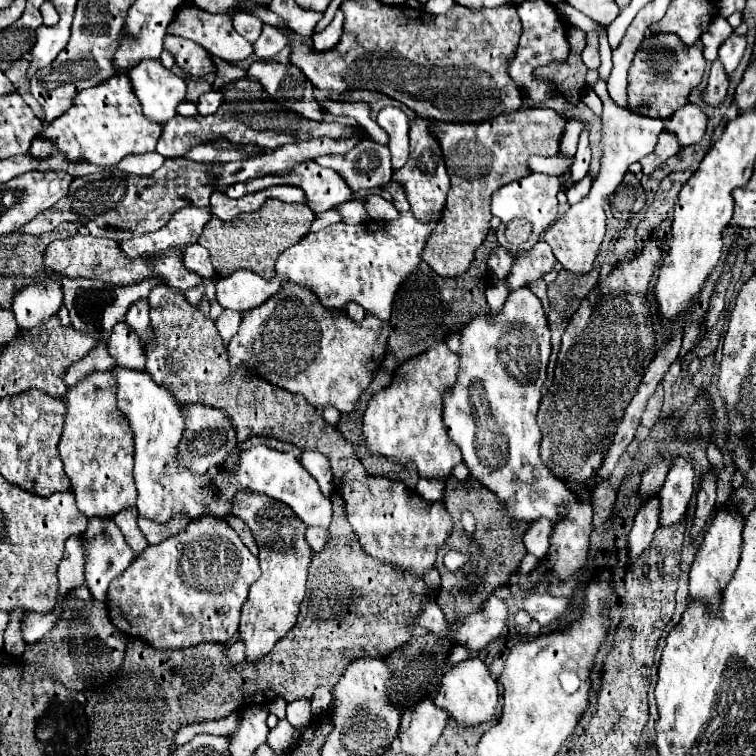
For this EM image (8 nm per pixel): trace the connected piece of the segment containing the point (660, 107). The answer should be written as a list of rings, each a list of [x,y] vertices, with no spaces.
[[[648,33],[628,71],[628,109],[648,117],[668,119],[676,109],[684,107],[690,91],[702,81],[704,75],[706,59],[702,55],[702,47],[700,39],[692,47],[684,47],[684,43],[680,43],[680,39],[672,33]]]

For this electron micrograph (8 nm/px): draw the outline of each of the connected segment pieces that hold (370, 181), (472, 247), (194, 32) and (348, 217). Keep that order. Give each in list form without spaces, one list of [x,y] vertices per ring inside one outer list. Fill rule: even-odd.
[[[362,139],[346,155],[318,157],[316,163],[338,171],[354,191],[376,189],[392,179],[390,151],[372,139]]]
[[[536,107],[536,109],[518,109],[512,113],[504,113],[498,115],[490,121],[484,123],[444,123],[444,121],[432,121],[434,125],[434,133],[442,145],[442,153],[444,153],[444,161],[448,167],[448,175],[450,175],[450,191],[448,191],[448,201],[446,207],[442,211],[442,219],[436,225],[432,237],[428,239],[428,247],[422,251],[424,253],[424,261],[442,277],[456,277],[460,273],[464,273],[470,265],[470,261],[474,259],[474,251],[482,245],[482,241],[486,239],[488,231],[490,231],[490,195],[506,185],[512,183],[524,175],[528,175],[528,167],[526,161],[530,155],[544,155],[544,157],[552,157],[558,153],[560,147],[560,135],[564,135],[564,123],[566,119],[556,113],[554,109],[544,109],[544,107]]]
[[[184,1],[176,9],[174,19],[168,25],[168,33],[190,39],[190,41],[202,45],[204,49],[212,51],[212,55],[216,55],[224,61],[244,61],[244,59],[252,57],[252,53],[254,53],[252,43],[248,43],[242,35],[236,33],[236,29],[232,27],[232,19],[228,15],[208,15],[208,11],[200,11],[200,7],[196,7],[192,1]]]
[[[348,201],[348,203],[342,203],[340,207],[334,207],[334,211],[336,211],[336,213],[342,217],[342,221],[348,223],[348,225],[358,225],[371,220],[360,201]]]

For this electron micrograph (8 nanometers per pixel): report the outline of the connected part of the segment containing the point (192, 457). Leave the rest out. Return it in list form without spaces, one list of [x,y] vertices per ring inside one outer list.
[[[182,405],[182,411],[184,411],[184,419],[186,419],[186,429],[180,439],[176,461],[182,463],[182,467],[188,467],[190,471],[202,475],[204,471],[208,471],[208,467],[212,463],[222,463],[222,459],[228,455],[228,451],[238,447],[236,433],[232,429],[232,423],[230,423],[226,411],[222,411],[222,409],[214,409],[214,407],[206,407],[206,405]]]

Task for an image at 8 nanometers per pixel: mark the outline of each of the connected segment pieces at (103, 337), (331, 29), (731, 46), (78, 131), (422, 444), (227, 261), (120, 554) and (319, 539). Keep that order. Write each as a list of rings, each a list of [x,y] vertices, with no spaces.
[[[48,273],[48,277],[60,279],[62,293],[64,293],[64,307],[70,313],[72,327],[76,327],[76,331],[88,333],[100,341],[108,341],[112,327],[118,321],[124,321],[128,307],[132,303],[136,303],[138,299],[146,299],[150,287],[155,287],[161,283],[161,279],[157,277],[148,279],[148,283],[142,281],[136,287],[134,285],[132,287],[112,287],[112,285],[106,285],[104,281],[98,281],[98,279],[70,279],[70,277],[62,277],[58,273]]]
[[[340,9],[337,10],[332,23],[318,35],[312,35],[312,41],[314,41],[314,49],[318,53],[324,53],[324,51],[330,51],[340,40],[343,33],[344,15]]]
[[[732,35],[728,41],[722,43],[722,47],[718,51],[718,61],[722,63],[726,75],[732,75],[732,71],[738,67],[744,49],[746,49],[746,37]]]
[[[116,75],[96,87],[84,89],[74,97],[74,105],[48,123],[40,133],[42,139],[50,141],[68,163],[92,163],[92,165],[116,165],[126,155],[142,155],[156,149],[162,127],[148,121],[142,111],[128,75]]]
[[[438,341],[430,351],[408,359],[408,363],[402,363],[396,369],[392,383],[374,395],[364,411],[368,451],[402,465],[414,463],[424,479],[448,479],[452,469],[462,461],[462,453],[444,431],[442,405],[444,395],[452,389],[452,383],[456,383],[458,365],[458,355],[452,353],[444,341]]]
[[[266,199],[260,211],[238,215],[232,221],[220,221],[212,217],[208,227],[204,227],[198,243],[208,249],[210,261],[214,265],[216,277],[228,277],[238,269],[248,269],[258,273],[262,279],[274,279],[276,259],[290,245],[298,243],[310,231],[314,213],[306,205],[284,203],[280,199]]]
[[[94,517],[88,521],[88,529],[86,529],[86,583],[88,587],[92,589],[92,595],[94,599],[106,603],[108,601],[108,585],[114,577],[118,577],[132,561],[134,561],[134,551],[126,545],[124,536],[120,529],[118,529],[112,518],[100,519],[100,517]]]
[[[308,527],[306,529],[306,541],[308,545],[318,553],[324,549],[326,541],[328,541],[328,529],[320,529],[320,527]]]

